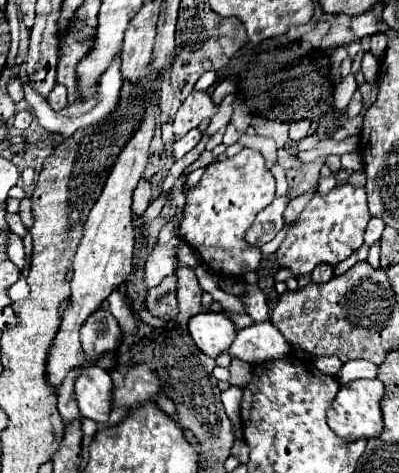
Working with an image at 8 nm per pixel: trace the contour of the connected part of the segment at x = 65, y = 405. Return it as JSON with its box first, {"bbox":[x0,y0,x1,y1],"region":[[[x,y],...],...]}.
{"bbox":[58,370,80,422],"region":[[[72,370],[64,378],[62,386],[58,388],[58,412],[60,412],[60,416],[62,416],[64,422],[72,422],[74,418],[80,416],[80,410],[78,410],[76,398],[74,398],[74,378],[76,378],[76,374],[78,372]]]}

